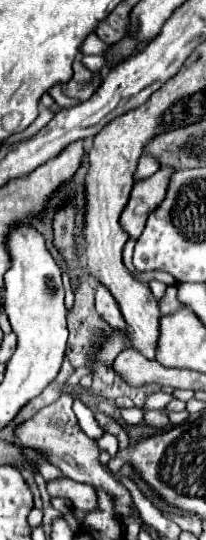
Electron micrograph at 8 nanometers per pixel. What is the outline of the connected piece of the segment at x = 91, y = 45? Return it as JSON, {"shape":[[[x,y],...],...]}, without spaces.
{"shape":[[[92,32],[92,34],[88,34],[86,40],[82,42],[82,46],[80,46],[80,54],[82,54],[82,56],[88,56],[88,54],[106,54],[108,48],[110,48],[110,44],[100,42],[100,38]]]}

